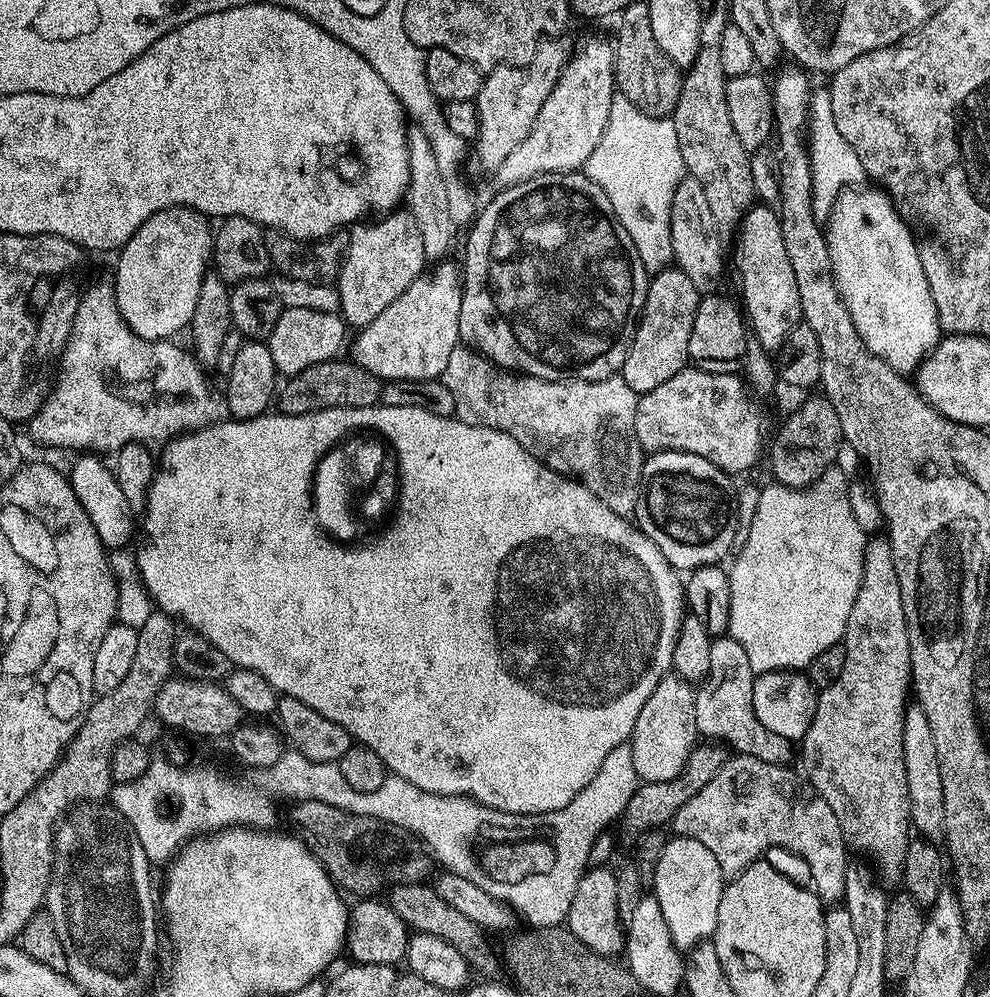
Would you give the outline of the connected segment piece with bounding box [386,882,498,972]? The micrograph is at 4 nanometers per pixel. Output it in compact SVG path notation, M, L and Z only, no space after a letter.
M417 882L415 884L396 884L387 893L386 903L392 908L394 914L398 914L398 918L402 918L402 922L408 925L413 933L425 932L437 938L442 938L444 942L448 942L450 946L454 946L455 950L468 961L473 969L481 968L484 972L492 972L498 968L497 953L488 949L488 942L484 929L478 927L474 922L470 922L470 918L465 918L463 914L458 914L458 910L454 910L452 906L446 906L446 902L442 902L438 898L436 891L427 883Z

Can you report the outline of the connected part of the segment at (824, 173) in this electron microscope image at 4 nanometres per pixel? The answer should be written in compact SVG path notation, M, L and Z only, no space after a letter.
M816 90L812 93L812 100L808 103L808 122L806 125L806 143L808 157L812 167L812 205L814 218L827 221L836 204L840 193L865 183L866 177L862 170L862 162L858 162L858 154L854 154L850 142L842 138L838 125L834 122L834 110L830 106L830 94L826 90Z

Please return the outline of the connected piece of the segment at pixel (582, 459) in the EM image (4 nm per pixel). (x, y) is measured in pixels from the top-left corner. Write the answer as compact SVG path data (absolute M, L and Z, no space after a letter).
M457 346L446 362L446 370L442 379L446 390L450 390L450 394L454 394L455 419L466 422L470 426L493 428L499 432L510 434L510 438L514 438L514 442L521 444L531 456L538 458L547 468L553 468L555 472L570 476L572 479L579 480L581 484L586 485L603 504L610 506L610 510L614 510L614 514L628 518L635 513L638 494L640 493L640 471L646 456L640 445L636 443L634 436L634 414L636 413L638 393L630 390L630 386L626 386L623 375L617 374L605 380L543 380L542 378L525 376L519 372L510 372L507 368L500 368L493 360L487 360L480 353L473 352L467 346Z

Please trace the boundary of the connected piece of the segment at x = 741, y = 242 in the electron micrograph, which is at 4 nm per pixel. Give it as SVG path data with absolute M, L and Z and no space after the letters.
M757 203L744 213L735 233L736 249L730 252L730 264L736 267L736 280L740 283L739 303L751 335L769 354L780 351L790 330L801 323L798 286L794 269L786 254L786 241L782 239L782 222L775 207Z

